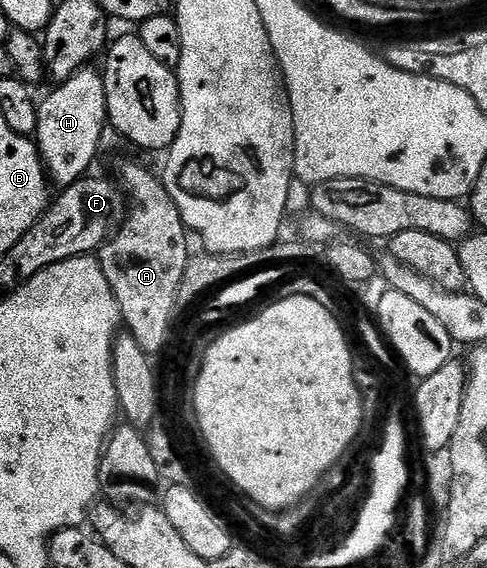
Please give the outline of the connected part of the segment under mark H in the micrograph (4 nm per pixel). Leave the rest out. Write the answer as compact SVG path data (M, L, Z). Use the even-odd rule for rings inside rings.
M87 65L77 71L68 81L57 84L54 92L38 105L38 134L36 142L38 152L42 154L42 164L46 166L46 174L59 188L71 187L76 181L87 178L91 174L90 166L98 155L98 146L102 143L102 134L108 131L108 116L106 113L106 90L102 80L102 71Z

